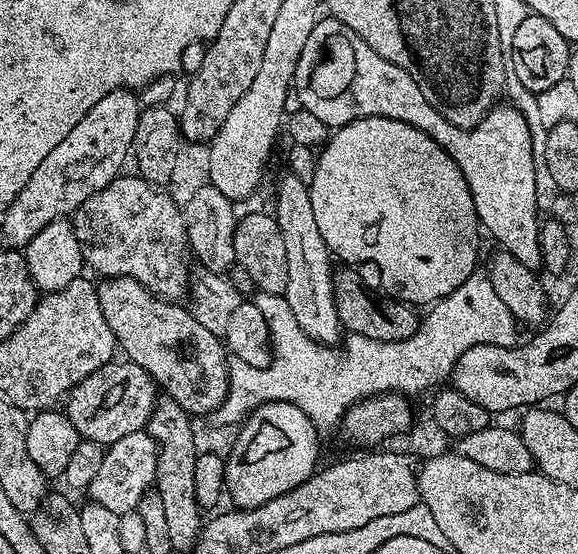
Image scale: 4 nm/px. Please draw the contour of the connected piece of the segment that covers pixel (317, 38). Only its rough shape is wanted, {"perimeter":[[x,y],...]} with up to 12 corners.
{"perimeter":[[335,17],[296,97],[327,127],[387,117],[460,167],[479,226],[543,268],[534,137],[514,105],[457,129]]}

